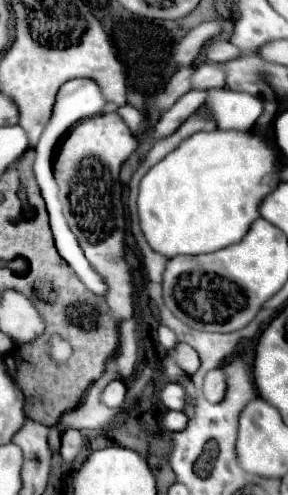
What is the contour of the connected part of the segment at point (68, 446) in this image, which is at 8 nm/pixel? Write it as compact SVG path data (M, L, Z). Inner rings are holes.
M68 429L62 433L62 447L60 447L60 453L62 453L62 459L70 465L74 463L74 459L78 457L78 453L84 449L84 439L80 435L80 431L76 429Z

